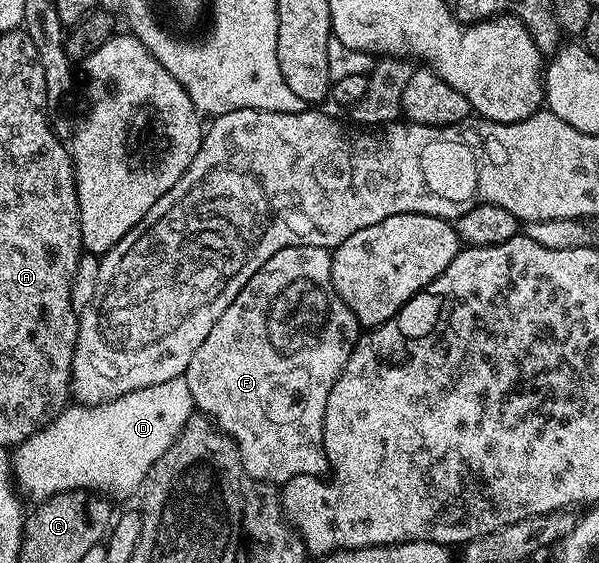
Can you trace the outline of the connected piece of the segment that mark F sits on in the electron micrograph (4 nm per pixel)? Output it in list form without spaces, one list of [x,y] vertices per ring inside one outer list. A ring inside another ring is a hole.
[[[287,246],[282,248],[282,252],[270,256],[270,260],[266,260],[266,264],[258,268],[254,276],[250,276],[242,292],[234,296],[230,308],[226,308],[226,312],[218,316],[218,324],[210,328],[210,336],[202,340],[198,352],[194,352],[182,377],[187,380],[190,390],[194,390],[192,398],[198,398],[198,404],[202,404],[202,412],[207,406],[210,406],[210,411],[218,410],[218,420],[222,420],[220,429],[224,431],[230,426],[230,432],[238,436],[237,442],[242,442],[240,454],[246,454],[244,467],[250,468],[255,478],[260,478],[258,426],[272,426],[266,428],[272,430],[272,442],[266,442],[268,452],[264,458],[268,460],[266,464],[272,464],[272,468],[262,470],[262,476],[270,476],[273,484],[289,482],[294,476],[314,475],[320,478],[329,471],[324,448],[326,400],[329,399],[330,389],[341,375],[361,332],[362,327],[357,318],[334,288],[331,251],[322,246]],[[290,388],[298,388],[298,392],[284,392]],[[284,394],[296,394],[300,398],[300,408],[292,406],[294,400],[272,400],[272,396],[284,398]],[[262,410],[276,410],[276,416]],[[298,416],[300,434],[292,428]]]

